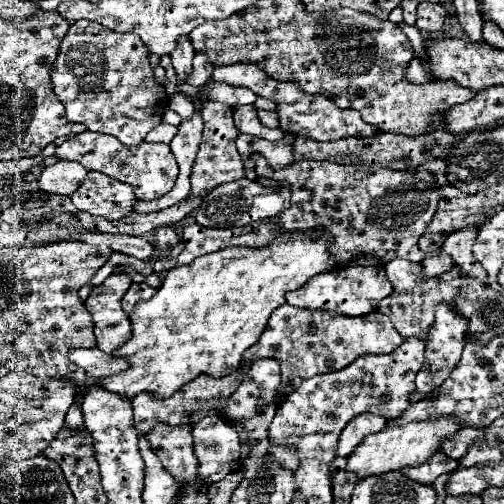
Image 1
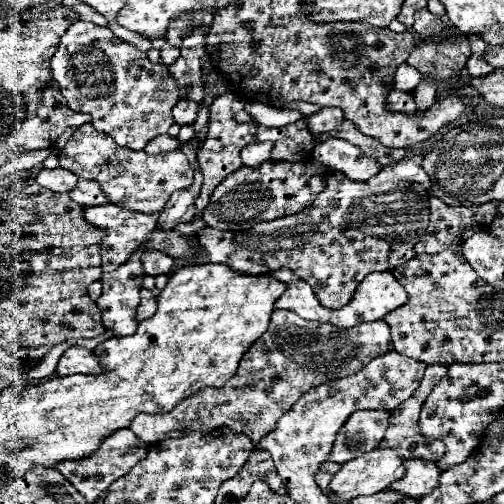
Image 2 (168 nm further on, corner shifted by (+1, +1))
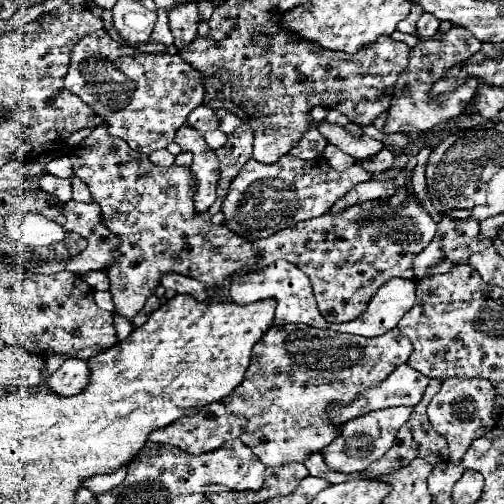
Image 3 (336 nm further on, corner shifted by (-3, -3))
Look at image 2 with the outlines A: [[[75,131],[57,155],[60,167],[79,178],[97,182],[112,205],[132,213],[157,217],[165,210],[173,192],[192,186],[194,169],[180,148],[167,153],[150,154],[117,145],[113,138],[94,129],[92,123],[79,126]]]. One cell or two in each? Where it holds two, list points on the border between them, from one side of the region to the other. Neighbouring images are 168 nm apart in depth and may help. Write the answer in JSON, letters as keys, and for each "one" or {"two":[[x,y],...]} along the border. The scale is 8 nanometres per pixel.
{"A":"one"}

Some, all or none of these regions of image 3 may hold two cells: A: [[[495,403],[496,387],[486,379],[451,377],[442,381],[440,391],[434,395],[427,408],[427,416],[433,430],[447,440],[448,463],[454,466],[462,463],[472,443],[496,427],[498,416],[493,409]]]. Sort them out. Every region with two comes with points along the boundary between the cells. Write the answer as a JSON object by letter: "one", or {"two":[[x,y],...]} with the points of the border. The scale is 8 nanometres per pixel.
{"A":"one"}

